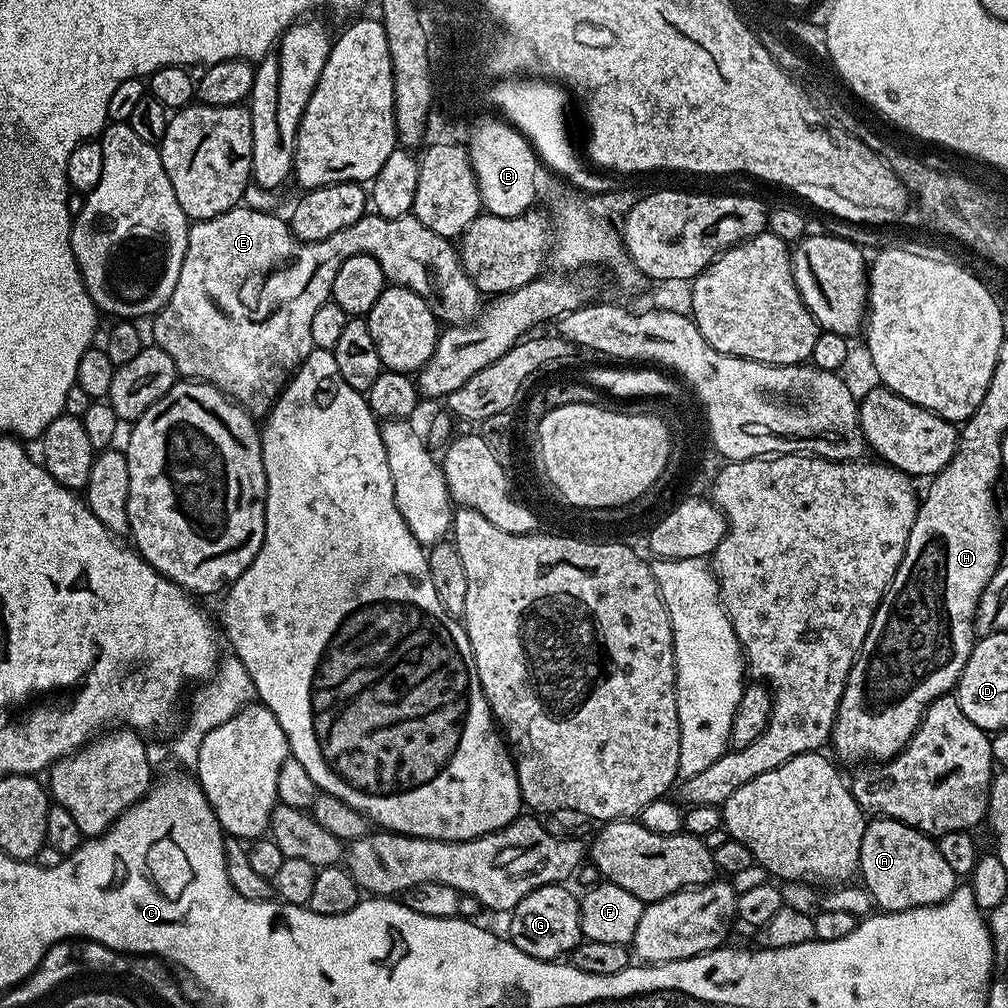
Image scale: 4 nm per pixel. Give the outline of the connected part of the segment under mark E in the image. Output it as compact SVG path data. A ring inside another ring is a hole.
M237 206L226 210L226 214L218 214L218 218L206 218L195 221L188 229L188 245L186 246L186 256L182 258L182 270L178 273L178 283L174 286L174 294L166 302L166 306L156 313L152 324L152 336L155 347L166 350L170 358L174 358L174 366L181 377L189 380L203 380L205 384L213 384L215 388L226 393L231 400L236 401L241 408L248 411L248 415L253 418L267 417L272 405L280 396L280 391L287 386L292 378L293 372L300 367L300 364L312 352L312 339L310 338L310 325L314 319L314 314L318 306L322 306L327 300L332 299L332 287L334 277L338 275L338 270L346 258L354 258L358 254L372 256L382 266L382 274L389 285L409 288L414 294L418 294L436 315L437 321L445 325L466 324L469 320L475 320L480 315L482 307L482 293L476 289L474 282L466 274L466 270L460 261L460 254L457 245L449 237L442 234L434 234L430 226L422 226L418 218L414 215L403 216L402 218L382 218L375 214L366 214L358 218L346 230L338 230L338 234L330 234L330 238L322 238L318 242L306 242L299 240L293 234L289 221L280 217L276 212L259 212L250 210L243 206Z

